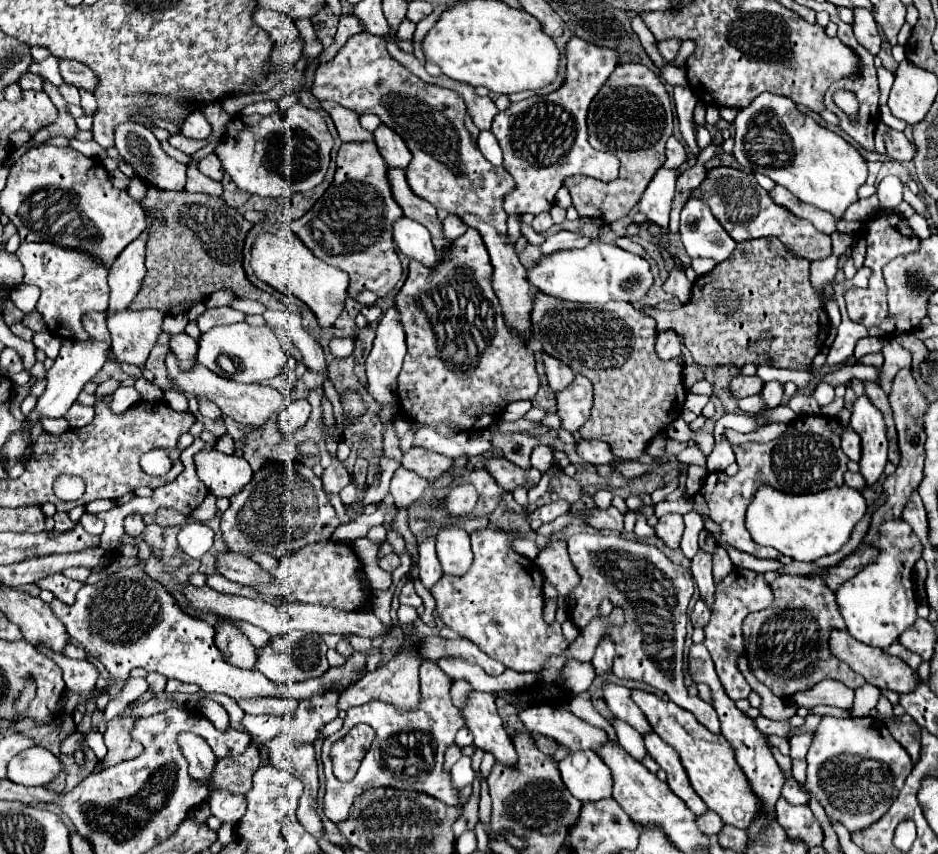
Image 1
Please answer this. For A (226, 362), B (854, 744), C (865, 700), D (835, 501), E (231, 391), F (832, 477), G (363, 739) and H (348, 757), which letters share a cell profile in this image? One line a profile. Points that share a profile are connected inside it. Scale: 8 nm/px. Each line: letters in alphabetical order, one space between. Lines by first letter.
A
B
C
D
E
F
G H

